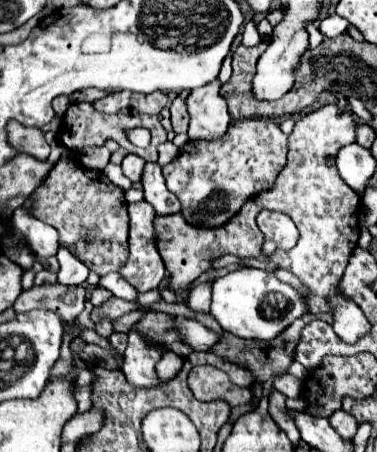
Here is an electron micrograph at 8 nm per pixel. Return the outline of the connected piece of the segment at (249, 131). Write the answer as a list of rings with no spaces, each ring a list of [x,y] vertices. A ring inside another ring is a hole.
[[[245,118],[237,120],[229,126],[227,134],[217,140],[195,140],[187,142],[177,158],[163,166],[163,176],[167,180],[167,190],[173,192],[181,202],[181,216],[187,224],[203,226],[203,228],[215,228],[221,224],[227,224],[247,200],[255,198],[263,190],[269,190],[275,184],[275,178],[279,170],[283,170],[287,162],[287,136],[281,132],[277,120],[273,118]]]

